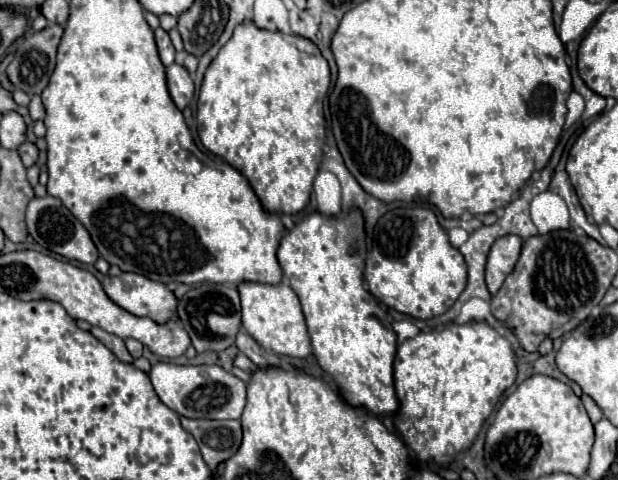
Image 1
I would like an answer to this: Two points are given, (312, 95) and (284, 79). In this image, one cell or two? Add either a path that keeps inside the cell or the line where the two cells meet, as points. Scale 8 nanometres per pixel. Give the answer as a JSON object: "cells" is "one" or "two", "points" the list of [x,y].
{"cells":"one","points":[[299,85]]}

